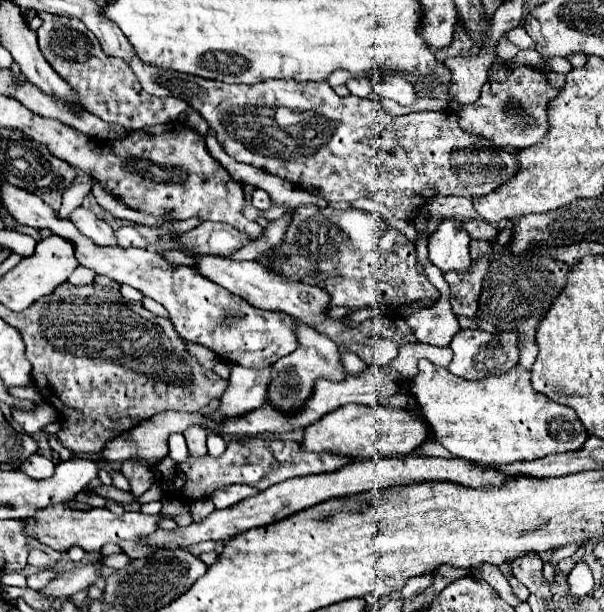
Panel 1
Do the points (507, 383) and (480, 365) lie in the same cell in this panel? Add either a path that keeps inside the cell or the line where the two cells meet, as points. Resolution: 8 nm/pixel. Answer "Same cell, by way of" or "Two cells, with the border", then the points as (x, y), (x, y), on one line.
Two cells, with the border (446, 366), (453, 375), (472, 381), (502, 375), (509, 369), (519, 365)

